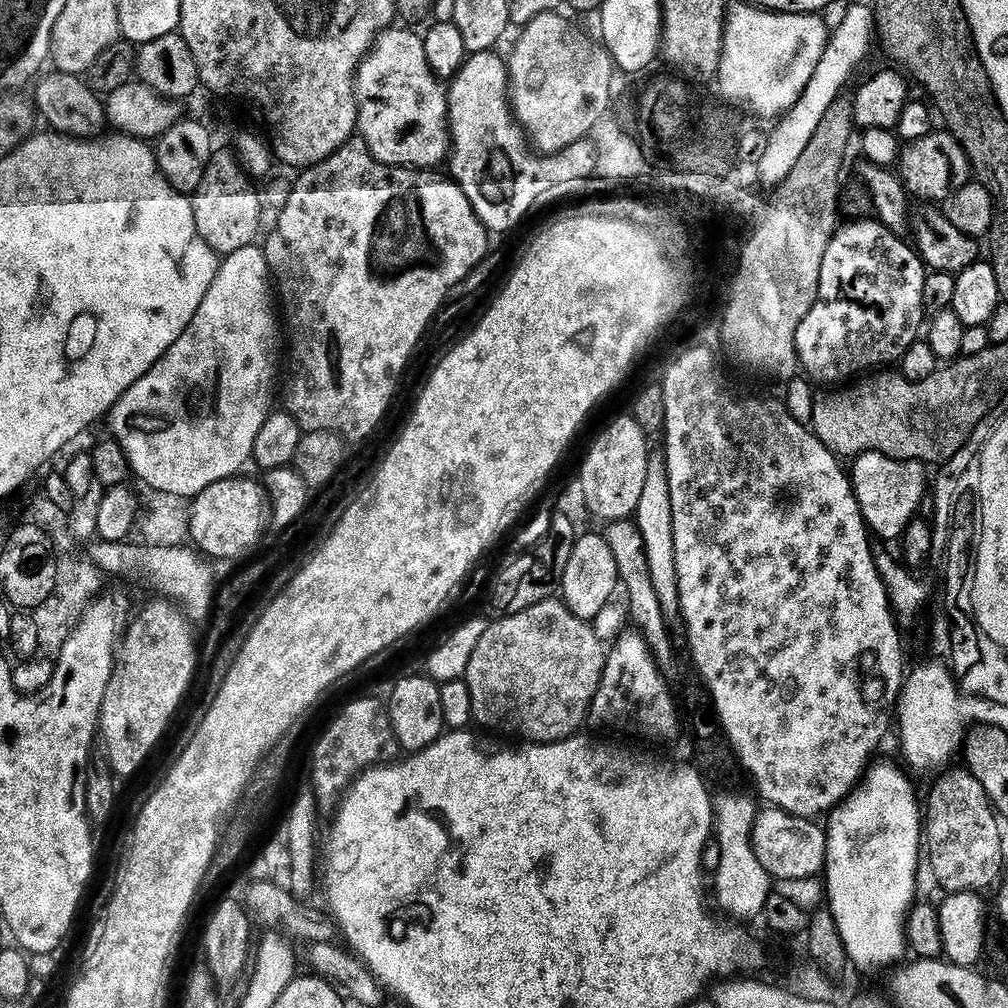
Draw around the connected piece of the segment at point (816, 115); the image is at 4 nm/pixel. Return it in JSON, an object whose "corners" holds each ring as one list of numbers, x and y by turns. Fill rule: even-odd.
{"corners":[[856,4,850,7,843,16,838,28,833,29,827,49,824,51,822,61,814,72,813,78,807,84,802,98,794,105,781,120,773,134,767,139,767,152,764,154,758,166,760,176,759,183,770,188,779,187,779,184,789,176,790,172,797,166,802,153,809,146,814,134,818,132,825,118,827,110,834,104,853,78,860,64,864,63,873,44,875,37,875,13,869,6]]}

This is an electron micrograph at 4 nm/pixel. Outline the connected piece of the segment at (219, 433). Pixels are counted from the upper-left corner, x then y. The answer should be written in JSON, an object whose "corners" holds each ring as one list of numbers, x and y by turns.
{"corners":[[260,246,243,248,227,257,222,267,216,273,216,280,208,296,202,302,198,314,192,320,192,326,180,336,180,340,159,361,151,371,137,382,135,386,112,407,106,423,112,427,111,435,120,444,128,458,131,475,141,480,141,485,172,494,181,498,195,498,210,486,223,480,230,480,241,475,244,463,253,459,253,452,261,439,260,431,272,412,272,391,276,388,276,316,274,310,278,304,274,299,274,277,268,267,268,258,265,249]]}

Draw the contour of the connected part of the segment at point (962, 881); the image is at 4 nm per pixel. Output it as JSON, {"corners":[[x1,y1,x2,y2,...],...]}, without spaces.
{"corners":[[959,766,953,772,945,771,926,800,926,864,932,867,932,876,945,889,945,893,975,892,983,893,1001,879,1000,867,1004,864,1004,844,1000,841,1000,824,997,813,988,800,982,782,974,778,967,767]]}

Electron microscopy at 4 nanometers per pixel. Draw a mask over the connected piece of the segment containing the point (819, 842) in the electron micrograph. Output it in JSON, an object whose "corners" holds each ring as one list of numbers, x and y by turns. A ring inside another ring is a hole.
{"corners":[[767,807,759,811,754,823,752,844,755,856,773,881,791,881,819,877,823,873,828,852,827,831,815,821,796,817,779,808]]}

